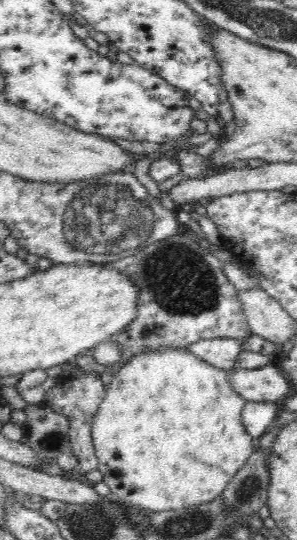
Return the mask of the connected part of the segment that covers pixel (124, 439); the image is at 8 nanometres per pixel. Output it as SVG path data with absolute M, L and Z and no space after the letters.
M165 348L165 351L153 351L133 357L129 363L114 374L112 380L106 385L105 397L99 405L94 419L91 423L91 436L93 446L97 454L97 470L103 474L103 481L109 486L111 496L117 498L121 503L135 505L145 511L179 511L197 505L211 503L225 491L228 483L235 477L235 474L242 469L245 461L257 449L256 439L249 435L241 422L241 411L248 401L235 391L229 382L230 370L223 370L198 359L186 348Z

